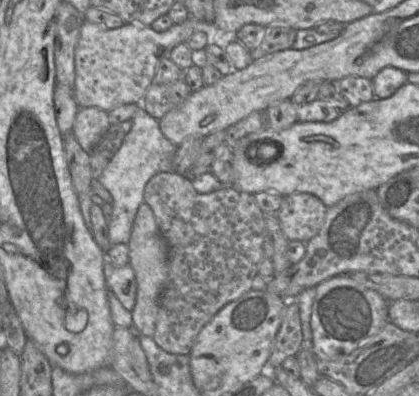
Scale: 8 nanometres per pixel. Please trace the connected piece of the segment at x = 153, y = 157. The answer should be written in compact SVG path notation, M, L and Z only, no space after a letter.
M141 105L132 122L133 126L125 135L121 147L97 180L113 197L113 214L108 228L111 246L129 243L137 211L144 202L146 184L159 173L173 172L173 159L177 150L161 132L159 121L150 116Z

